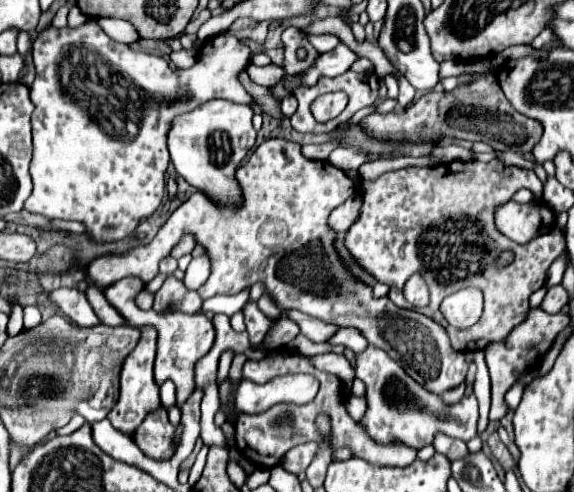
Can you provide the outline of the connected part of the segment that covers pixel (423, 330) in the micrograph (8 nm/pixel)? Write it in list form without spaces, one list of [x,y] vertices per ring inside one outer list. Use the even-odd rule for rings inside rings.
[[[266,139],[262,145],[256,147],[256,151],[250,155],[250,159],[236,171],[236,179],[242,185],[244,191],[244,205],[242,209],[218,209],[210,199],[206,199],[204,193],[194,193],[186,203],[182,203],[168,221],[160,227],[158,235],[146,243],[132,247],[122,253],[102,255],[96,257],[88,265],[88,275],[96,281],[96,285],[110,285],[122,277],[136,275],[144,283],[152,281],[158,275],[158,265],[164,257],[170,255],[172,247],[178,245],[180,239],[186,235],[192,235],[200,247],[204,247],[204,255],[210,259],[210,279],[198,289],[198,295],[202,299],[210,299],[216,295],[234,295],[244,289],[244,285],[264,283],[266,295],[274,299],[274,303],[280,309],[298,309],[302,313],[308,313],[324,323],[336,325],[336,327],[354,327],[362,331],[362,335],[368,339],[370,345],[376,345],[378,349],[386,351],[392,359],[396,359],[404,371],[418,381],[424,389],[430,393],[442,395],[444,391],[450,391],[466,381],[468,363],[464,361],[464,353],[454,351],[450,347],[448,335],[444,327],[434,323],[430,317],[412,311],[412,309],[394,309],[390,307],[388,297],[374,297],[372,287],[358,281],[350,267],[340,259],[336,253],[336,231],[330,229],[328,217],[332,209],[336,209],[340,203],[344,203],[348,197],[354,195],[354,183],[346,173],[328,161],[308,159],[302,155],[302,145],[286,139]]]

